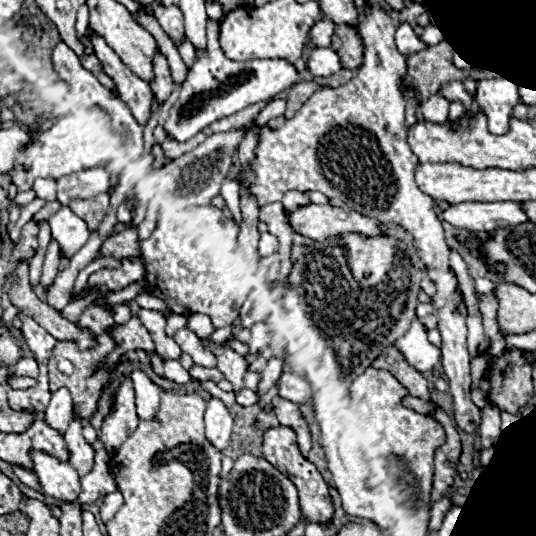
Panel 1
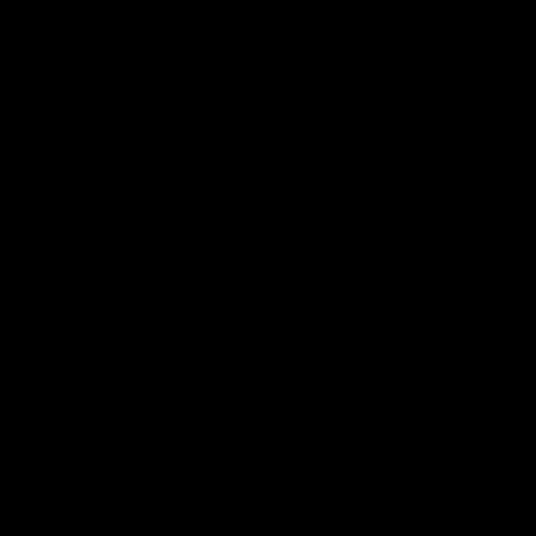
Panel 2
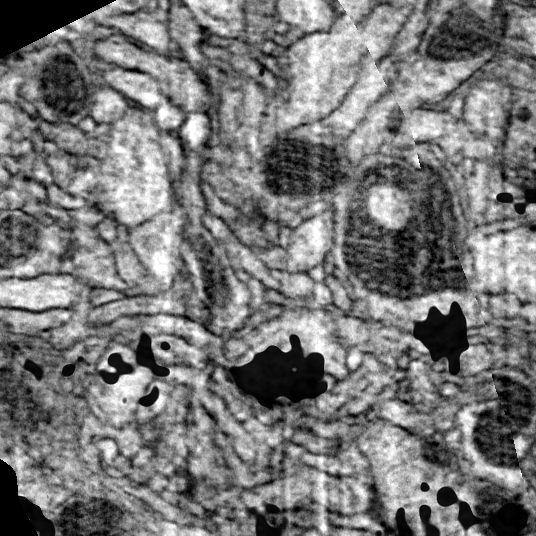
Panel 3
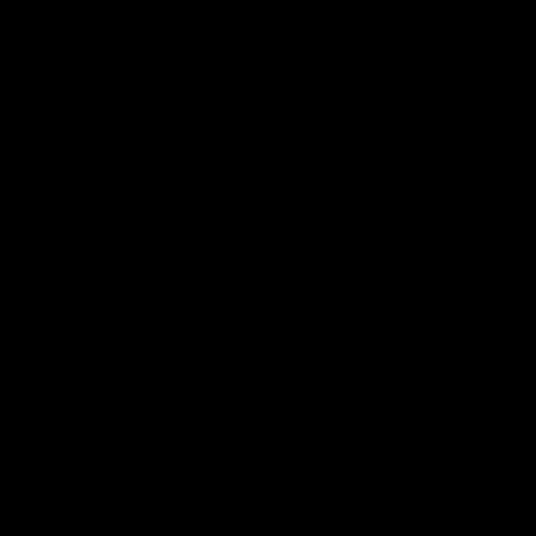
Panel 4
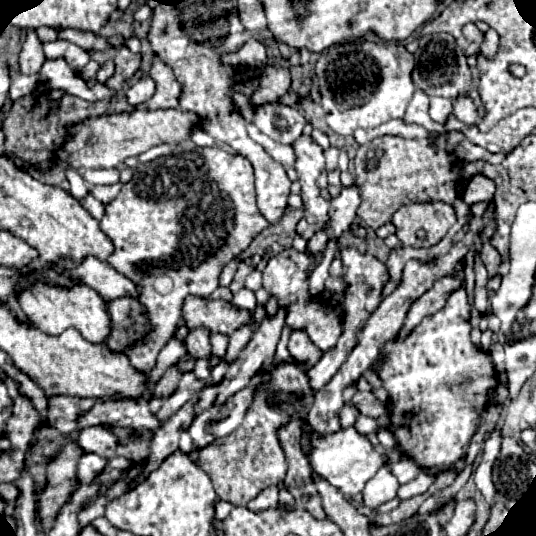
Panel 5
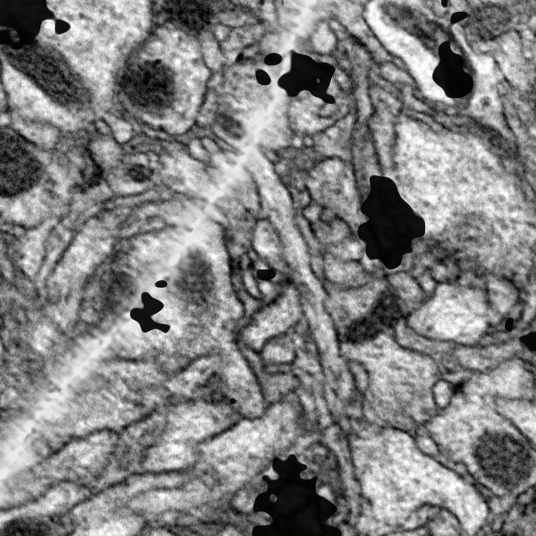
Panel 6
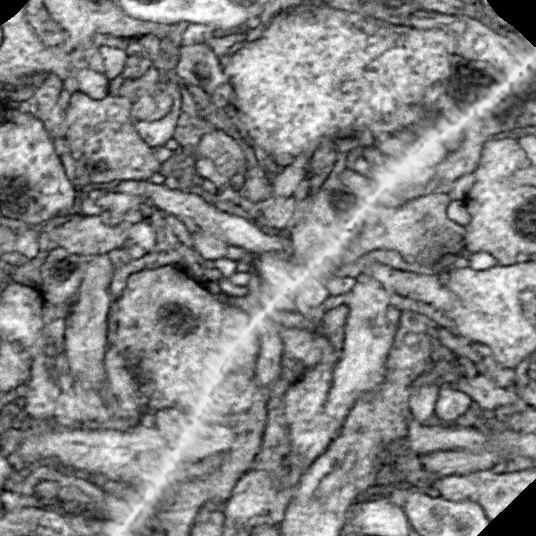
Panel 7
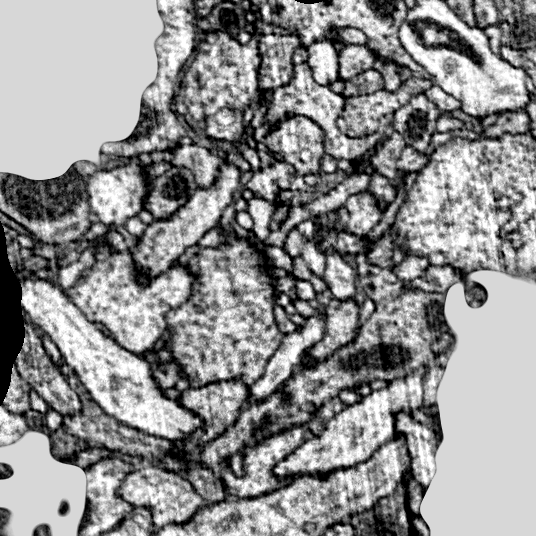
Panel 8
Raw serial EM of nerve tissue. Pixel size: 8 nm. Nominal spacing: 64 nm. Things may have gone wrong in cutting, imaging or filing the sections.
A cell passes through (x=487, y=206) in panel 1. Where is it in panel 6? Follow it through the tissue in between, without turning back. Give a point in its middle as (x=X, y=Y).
(x=185, y=384)

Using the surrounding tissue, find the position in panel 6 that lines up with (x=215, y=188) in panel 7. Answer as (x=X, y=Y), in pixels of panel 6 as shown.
(x=308, y=203)

